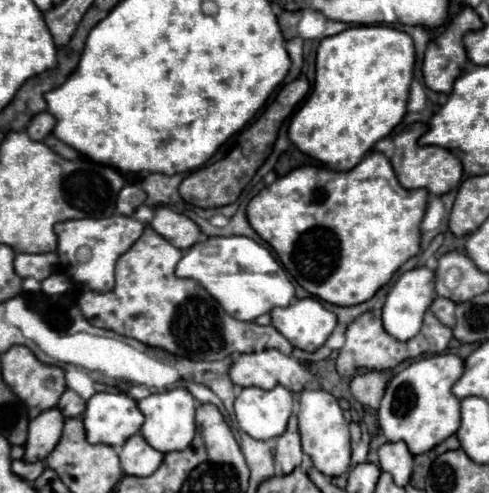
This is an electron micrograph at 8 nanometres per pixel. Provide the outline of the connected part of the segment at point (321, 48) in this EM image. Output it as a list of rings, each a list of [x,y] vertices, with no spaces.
[[[360,25],[348,27],[346,31],[326,37],[320,41],[316,52],[316,75],[314,91],[304,101],[304,105],[294,113],[288,137],[306,155],[318,159],[332,171],[350,171],[360,163],[360,159],[372,149],[372,145],[402,121],[408,103],[408,91],[412,81],[412,69],[416,62],[412,37],[404,31],[386,25]]]

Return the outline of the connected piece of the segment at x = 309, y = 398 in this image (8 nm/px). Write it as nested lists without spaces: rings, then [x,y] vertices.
[[[304,389],[300,395],[300,435],[302,435],[302,449],[306,455],[314,459],[314,467],[328,475],[338,477],[350,469],[350,431],[348,423],[342,415],[338,401],[322,391],[322,389]]]

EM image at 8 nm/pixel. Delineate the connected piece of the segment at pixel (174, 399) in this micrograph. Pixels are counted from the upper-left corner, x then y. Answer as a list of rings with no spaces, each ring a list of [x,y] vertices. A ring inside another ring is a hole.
[[[184,387],[162,391],[162,393],[152,393],[146,399],[138,401],[138,409],[144,415],[144,423],[142,423],[140,435],[156,451],[160,451],[160,453],[182,451],[194,439],[194,433],[196,433],[196,425],[194,425],[194,397]]]

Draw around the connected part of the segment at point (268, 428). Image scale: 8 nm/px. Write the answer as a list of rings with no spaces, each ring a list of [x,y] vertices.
[[[282,385],[274,389],[244,387],[234,403],[238,427],[254,439],[272,439],[286,431],[292,413],[292,393]]]

